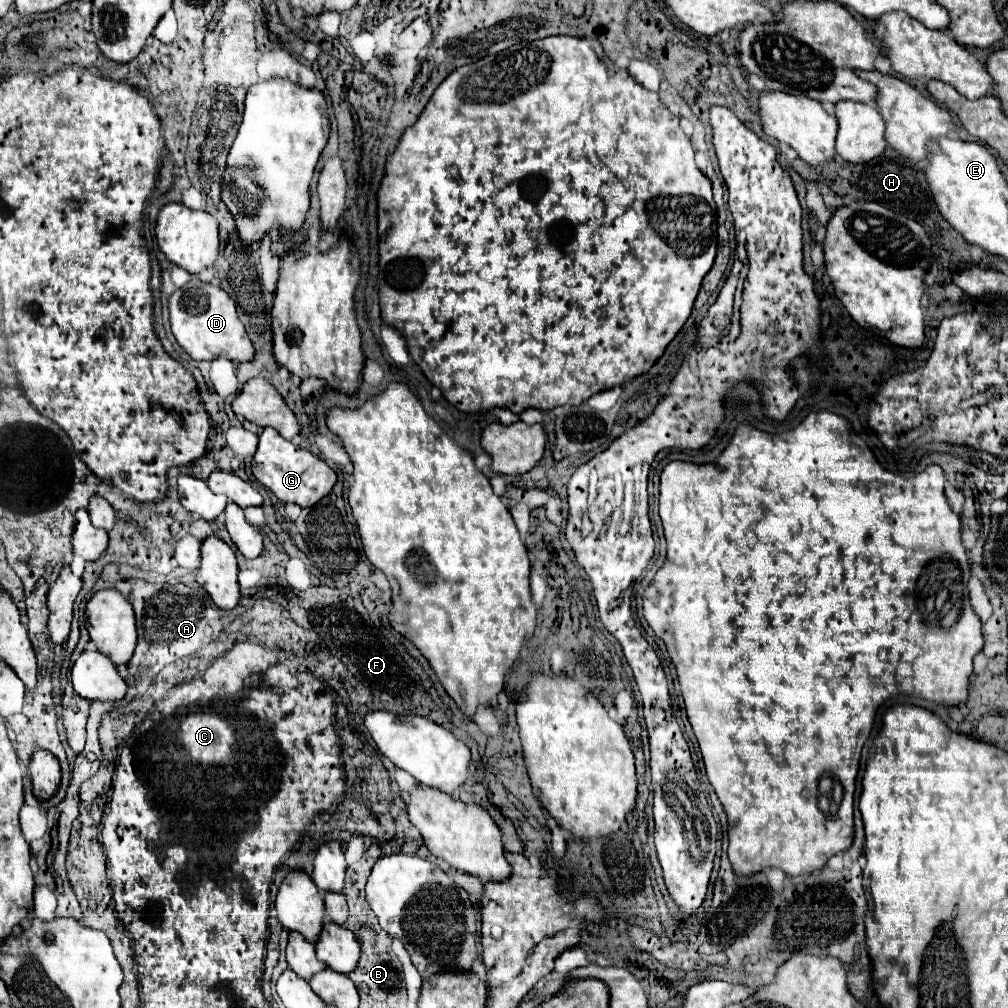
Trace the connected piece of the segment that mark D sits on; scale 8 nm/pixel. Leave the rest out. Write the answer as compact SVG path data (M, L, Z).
M193 278L185 286L177 288L169 296L169 322L175 340L193 360L213 360L217 356L225 356L229 360L247 362L255 354L245 326L237 316L237 306L221 286Z

